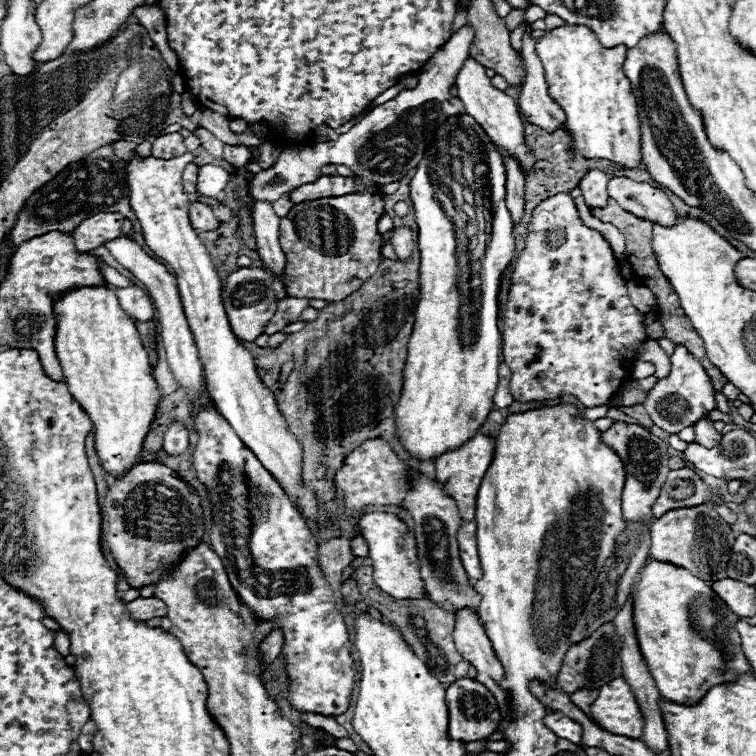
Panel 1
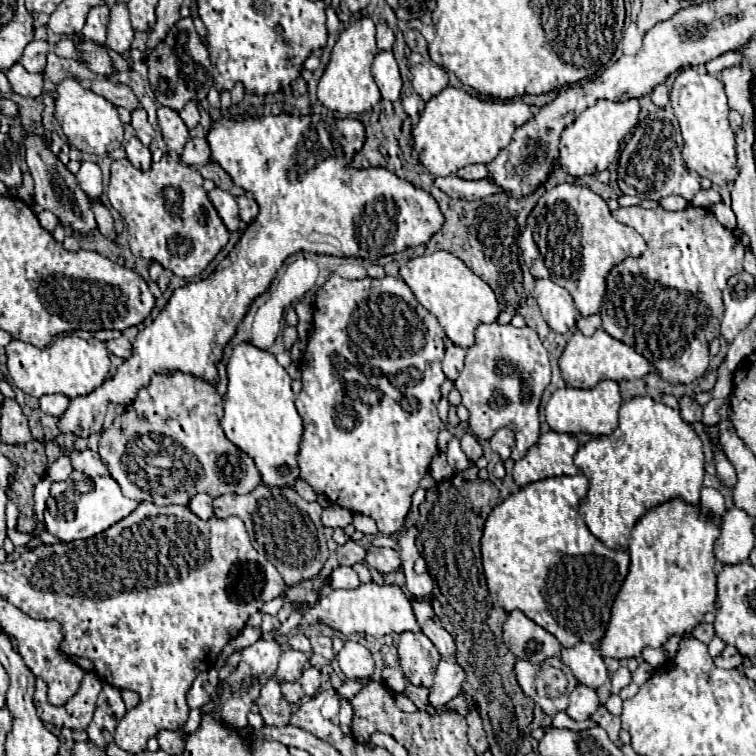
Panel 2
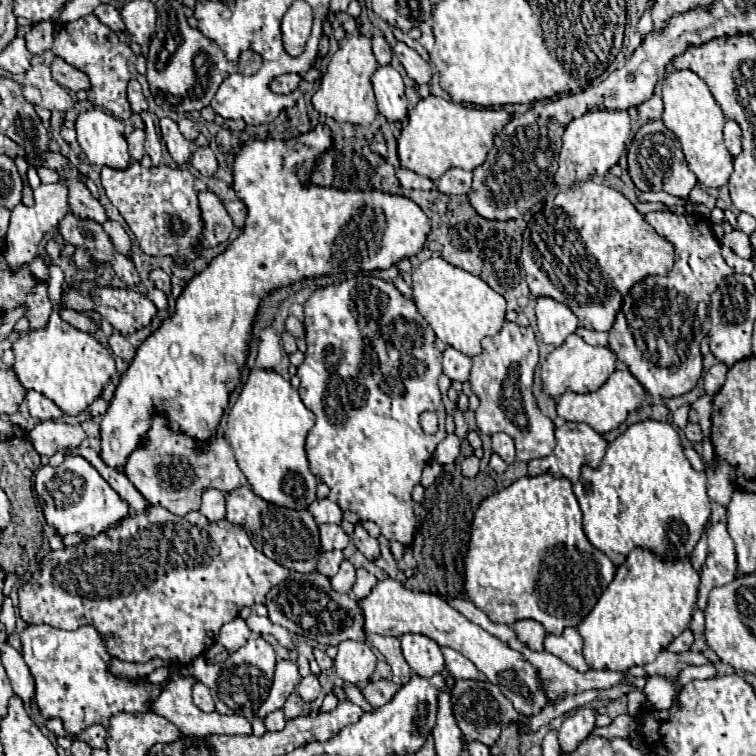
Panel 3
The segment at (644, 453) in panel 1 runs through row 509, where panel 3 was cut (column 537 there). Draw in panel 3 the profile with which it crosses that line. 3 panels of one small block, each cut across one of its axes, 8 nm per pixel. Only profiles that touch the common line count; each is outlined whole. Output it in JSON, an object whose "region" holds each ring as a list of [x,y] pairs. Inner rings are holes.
{"region":[[[518,620],[512,624],[512,630],[520,638],[522,644],[526,644],[530,650],[544,650],[544,636],[548,634],[542,624],[536,624],[536,620]]]}

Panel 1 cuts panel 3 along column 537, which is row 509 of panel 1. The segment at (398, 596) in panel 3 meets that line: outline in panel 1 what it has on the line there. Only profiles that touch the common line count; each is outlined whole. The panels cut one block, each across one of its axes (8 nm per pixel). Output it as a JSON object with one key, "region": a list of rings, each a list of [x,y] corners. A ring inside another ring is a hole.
{"region":[[[710,504],[666,512],[652,524],[650,536],[652,536],[650,560],[676,564],[678,568],[692,572],[696,578],[704,582],[720,580],[720,576],[726,576],[730,550],[736,540],[732,528],[718,516],[718,512]]]}

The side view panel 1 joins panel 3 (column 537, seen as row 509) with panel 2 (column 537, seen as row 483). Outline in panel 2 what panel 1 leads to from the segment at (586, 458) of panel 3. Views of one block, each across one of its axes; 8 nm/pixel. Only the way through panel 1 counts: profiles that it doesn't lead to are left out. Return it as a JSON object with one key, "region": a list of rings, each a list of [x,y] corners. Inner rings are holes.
{"region":[[[552,430],[542,434],[538,442],[528,448],[524,458],[514,464],[512,478],[516,486],[524,488],[544,478],[578,474],[578,468],[572,462],[576,450],[578,440],[572,434],[558,434]]]}

